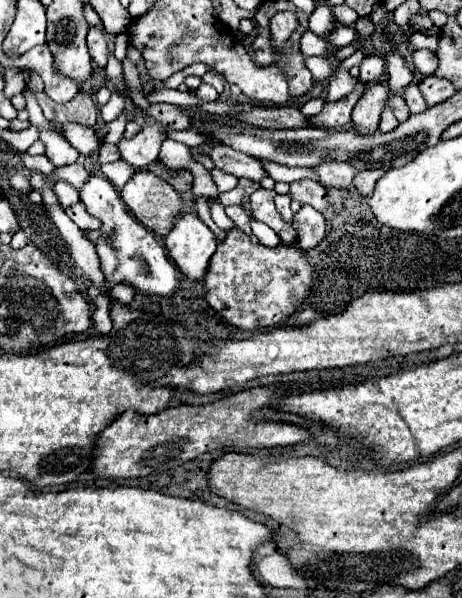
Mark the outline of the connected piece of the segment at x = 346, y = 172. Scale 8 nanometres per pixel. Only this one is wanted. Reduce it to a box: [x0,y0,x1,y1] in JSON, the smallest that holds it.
[314,162,358,188]

